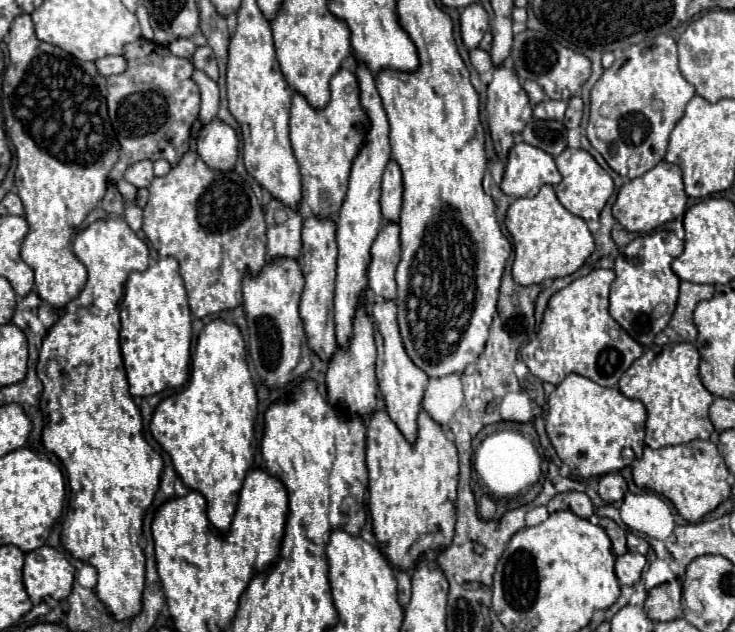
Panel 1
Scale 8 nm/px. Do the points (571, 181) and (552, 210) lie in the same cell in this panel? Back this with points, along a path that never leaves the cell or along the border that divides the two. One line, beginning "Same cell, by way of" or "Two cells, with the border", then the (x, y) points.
Two cells, with the border (556, 193), (558, 201), (570, 213), (587, 221)

